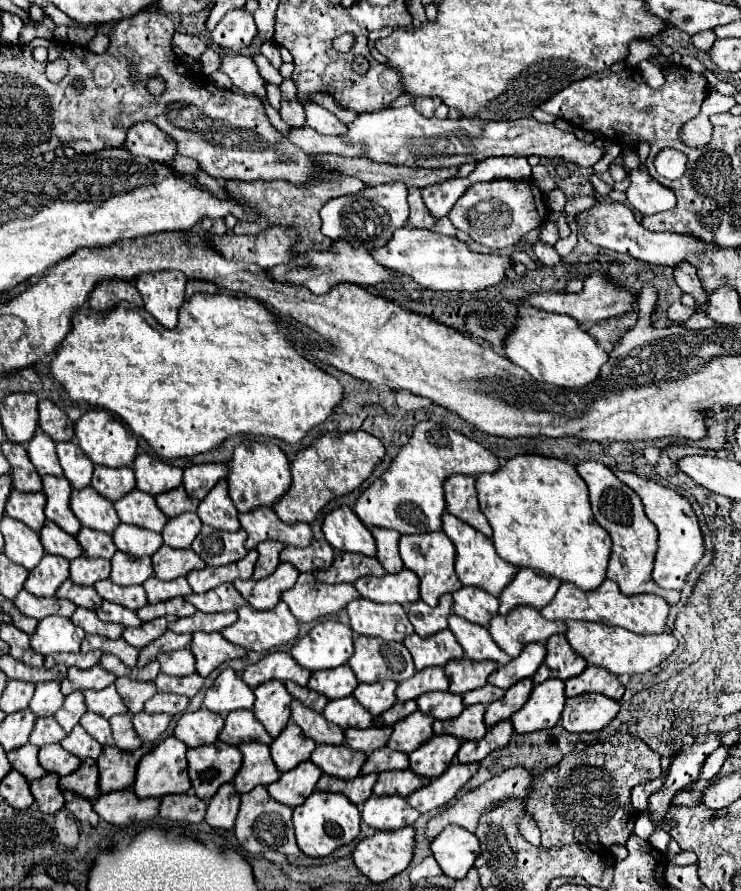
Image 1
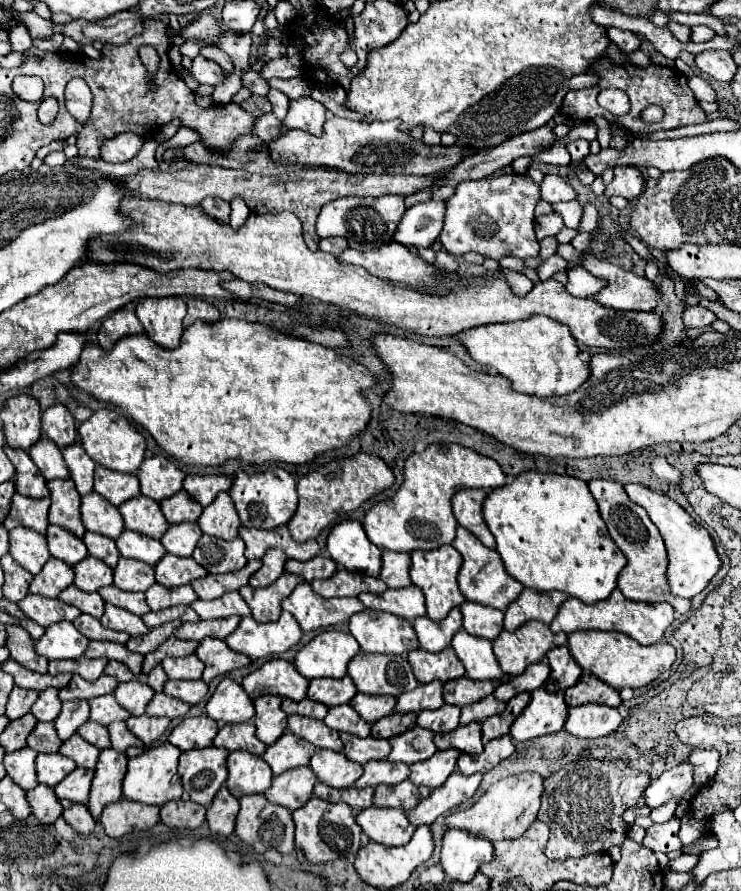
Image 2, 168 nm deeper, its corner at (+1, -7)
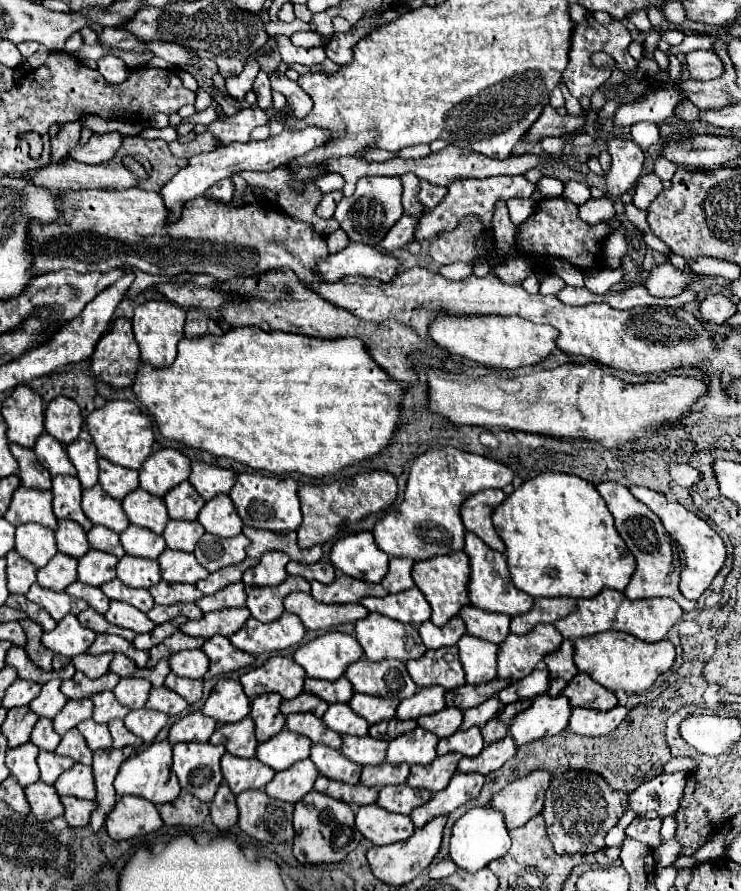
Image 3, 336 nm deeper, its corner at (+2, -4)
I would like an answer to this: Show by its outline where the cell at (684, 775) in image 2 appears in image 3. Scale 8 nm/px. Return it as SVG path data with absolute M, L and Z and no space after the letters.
M662 773L630 793L630 807L638 815L646 811L656 811L660 817L674 815L680 807L684 785L686 773Z

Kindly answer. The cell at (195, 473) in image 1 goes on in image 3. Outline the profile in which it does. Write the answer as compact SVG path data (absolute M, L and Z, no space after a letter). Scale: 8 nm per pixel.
M192 463L192 473L188 481L204 501L210 501L214 495L228 493L232 489L234 473L204 463Z

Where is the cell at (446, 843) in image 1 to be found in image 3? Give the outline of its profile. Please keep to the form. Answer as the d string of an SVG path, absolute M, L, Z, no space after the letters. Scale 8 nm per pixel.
M476 807L470 809L468 813L464 813L452 827L452 837L450 837L450 859L464 871L468 873L476 873L484 867L488 867L488 863L500 859L506 855L506 851L510 849L510 837L504 825L502 815L498 815L498 811L490 809L490 807Z

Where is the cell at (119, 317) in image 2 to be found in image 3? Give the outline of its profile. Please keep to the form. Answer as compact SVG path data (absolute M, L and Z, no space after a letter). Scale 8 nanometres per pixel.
M118 317L110 331L100 337L92 355L92 371L104 383L114 387L128 387L140 363L140 349L134 339L132 323L126 317Z

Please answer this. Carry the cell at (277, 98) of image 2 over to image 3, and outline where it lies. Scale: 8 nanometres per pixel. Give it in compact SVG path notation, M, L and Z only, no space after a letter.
M260 71L256 81L254 81L254 91L256 91L256 97L258 97L258 107L268 111L272 107L272 89L270 89L270 79L268 79L268 73Z

